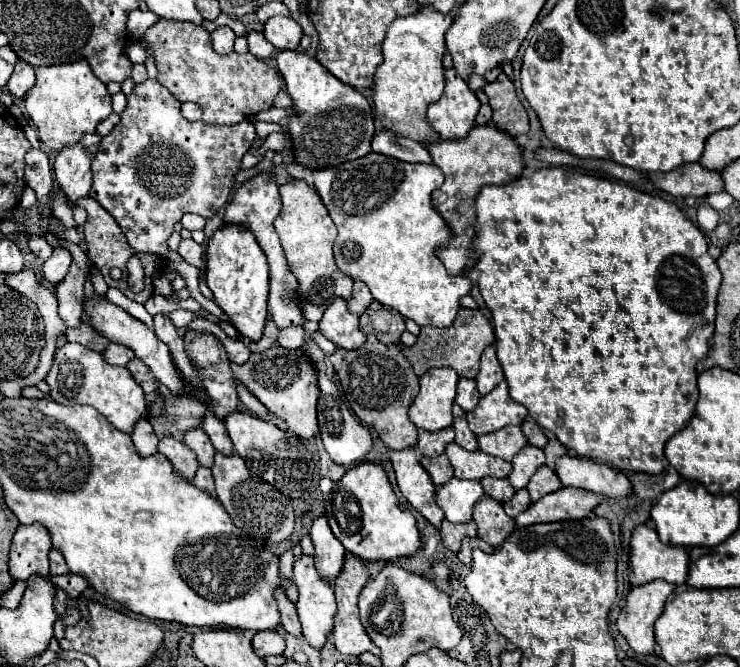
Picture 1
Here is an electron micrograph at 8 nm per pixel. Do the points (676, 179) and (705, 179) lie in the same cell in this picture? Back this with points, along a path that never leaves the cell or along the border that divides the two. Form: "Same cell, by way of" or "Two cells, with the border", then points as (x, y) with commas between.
Same cell, by way of (685, 178)

